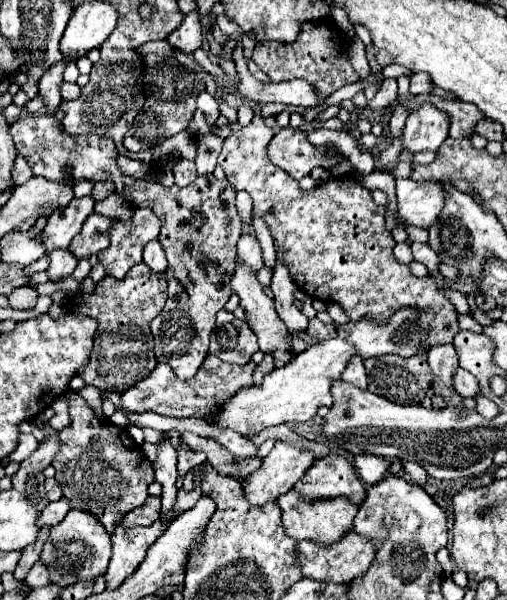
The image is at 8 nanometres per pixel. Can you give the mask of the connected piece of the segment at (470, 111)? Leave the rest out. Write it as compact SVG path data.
M419 94L419 96L411 96L411 100L407 102L407 112L411 114L415 108L419 108L419 104L423 102L431 102L437 108L443 108L443 112L447 112L449 120L451 120L451 128L449 128L449 136L451 138L465 138L473 134L475 124L483 118L483 112L479 112L473 104L469 102L461 102L461 100L445 100L439 98L435 94Z

